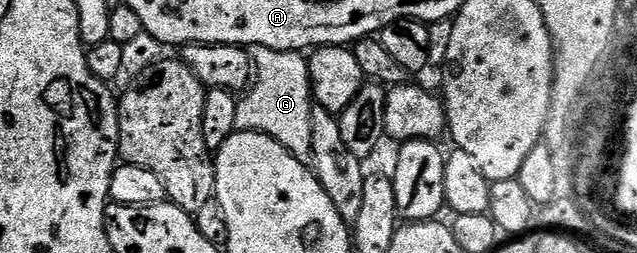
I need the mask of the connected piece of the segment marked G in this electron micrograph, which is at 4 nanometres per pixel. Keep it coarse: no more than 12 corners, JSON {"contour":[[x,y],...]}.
{"contour":[[252,50],[236,131],[312,156],[310,64],[301,53]]}

